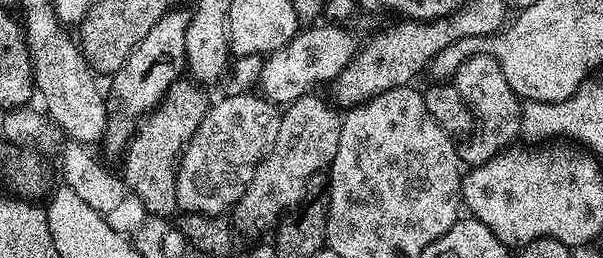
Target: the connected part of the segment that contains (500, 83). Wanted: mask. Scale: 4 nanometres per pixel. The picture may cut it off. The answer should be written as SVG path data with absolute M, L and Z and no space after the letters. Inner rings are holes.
M488 54L474 55L466 59L454 78L456 90L472 111L475 118L474 128L467 138L468 145L461 144L458 152L461 162L465 166L475 167L484 165L494 159L501 150L509 148L520 132L520 106L521 98L506 83L506 75L502 75L502 67Z

